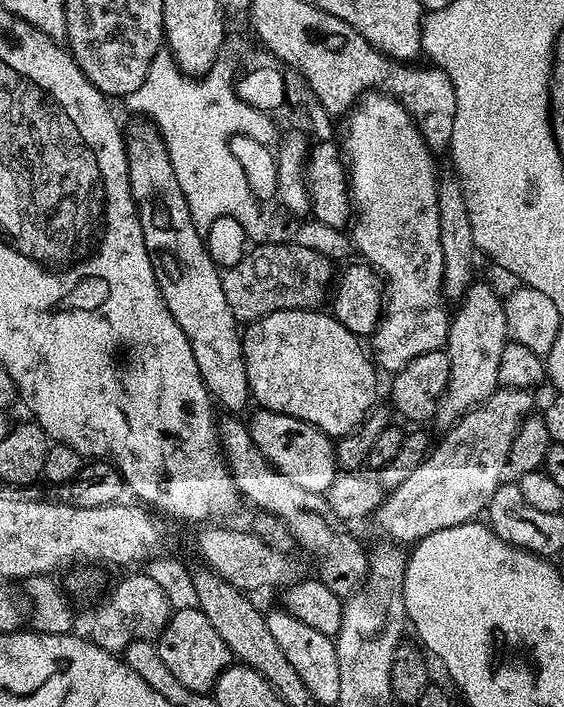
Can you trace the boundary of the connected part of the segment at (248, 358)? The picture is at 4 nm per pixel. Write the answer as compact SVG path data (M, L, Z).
M310 308L278 310L261 320L251 321L242 332L244 361L251 399L255 403L257 400L261 409L290 414L328 436L339 438L356 431L377 403L378 369L365 345L364 348L360 345L363 344L361 337L351 333L334 315L325 312Z

